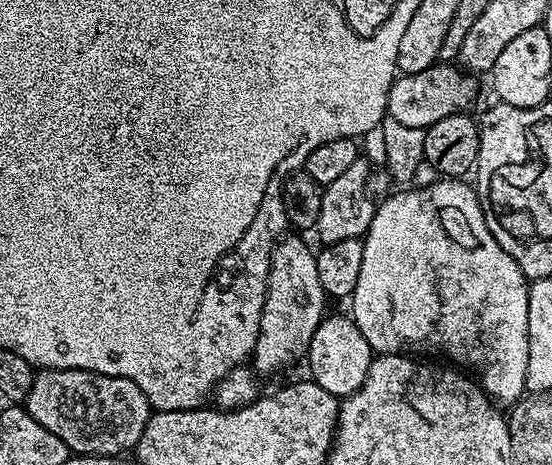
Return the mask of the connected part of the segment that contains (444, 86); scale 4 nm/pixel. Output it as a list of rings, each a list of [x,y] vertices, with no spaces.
[[[434,64],[425,71],[401,74],[393,79],[393,87],[389,90],[388,117],[410,128],[426,131],[435,120],[470,109],[468,106],[477,98],[476,80],[472,73],[453,64]]]

